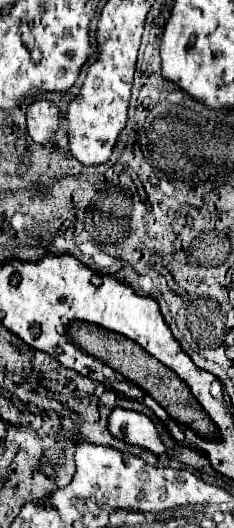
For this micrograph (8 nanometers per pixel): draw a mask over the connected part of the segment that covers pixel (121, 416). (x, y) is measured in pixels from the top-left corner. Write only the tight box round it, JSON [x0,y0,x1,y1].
[108,408,164,454]

